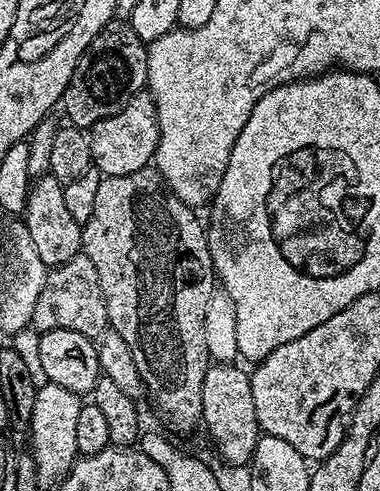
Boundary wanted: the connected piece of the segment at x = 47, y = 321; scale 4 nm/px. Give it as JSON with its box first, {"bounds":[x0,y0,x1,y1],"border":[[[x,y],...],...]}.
{"bounds":[32,254,109,341],"border":[[[78,254],[71,258],[71,262],[63,262],[46,275],[43,290],[39,290],[39,300],[35,302],[32,327],[39,333],[75,330],[75,334],[83,334],[91,341],[96,341],[106,332],[109,328],[107,302],[99,282],[99,270],[95,270],[91,258]]]}

